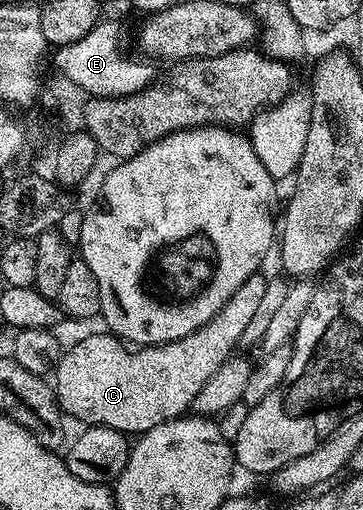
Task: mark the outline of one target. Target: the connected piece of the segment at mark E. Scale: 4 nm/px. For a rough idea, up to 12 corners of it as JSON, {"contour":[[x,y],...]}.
{"contour":[[100,23],[58,50],[61,73],[93,97],[128,97],[153,72]]}

